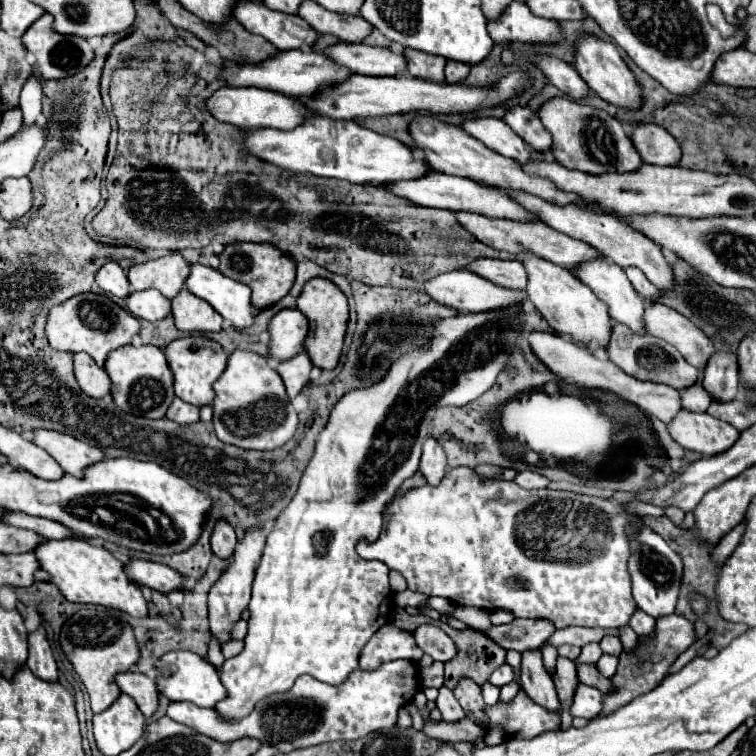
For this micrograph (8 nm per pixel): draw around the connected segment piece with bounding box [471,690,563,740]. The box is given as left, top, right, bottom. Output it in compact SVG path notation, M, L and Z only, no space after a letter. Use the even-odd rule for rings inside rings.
M519 690L511 702L497 702L495 706L487 706L483 714L487 716L487 722L483 720L471 720L471 722L481 726L483 730L501 726L505 732L505 740L507 738L531 740L539 732L559 730L563 708L559 708L559 712L547 712L547 708L535 704L527 696L527 692Z

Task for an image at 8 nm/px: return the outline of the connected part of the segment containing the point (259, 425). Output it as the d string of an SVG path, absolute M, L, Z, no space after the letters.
M237 348L223 372L215 382L213 402L213 426L219 440L251 450L275 450L283 446L297 430L299 418L291 408L279 374L267 364L267 360L251 350Z

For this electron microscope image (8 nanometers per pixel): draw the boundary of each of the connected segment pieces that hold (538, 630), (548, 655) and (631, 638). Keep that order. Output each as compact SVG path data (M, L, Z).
M515 618L509 624L493 626L485 634L505 650L523 652L523 650L539 648L553 632L555 632L555 624L551 624L549 620Z
M545 642L541 651L543 662L545 662L545 668L553 674L553 672L555 672L555 658L557 658L557 650L555 650L549 642Z
M629 625L618 628L620 632L620 640L622 642L624 650L627 652L631 652L631 650L635 650L638 640L638 635L632 630Z

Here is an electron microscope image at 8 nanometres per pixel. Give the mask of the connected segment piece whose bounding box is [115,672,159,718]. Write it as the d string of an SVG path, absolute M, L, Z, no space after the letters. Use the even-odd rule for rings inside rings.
M123 672L123 674L117 674L115 676L115 682L119 684L119 688L129 694L139 710L145 714L145 718L151 718L157 708L159 708L159 692L157 692L157 686L155 682L141 674L141 672Z

